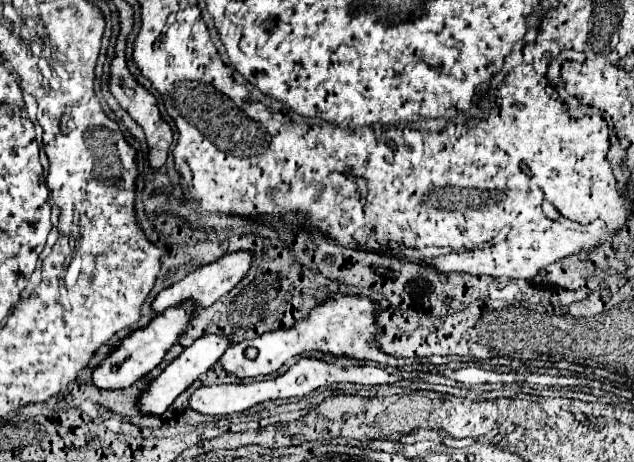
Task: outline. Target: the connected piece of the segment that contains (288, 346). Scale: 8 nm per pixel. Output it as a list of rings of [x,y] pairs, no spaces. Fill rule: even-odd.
[[[331,294],[327,300],[323,300],[321,304],[317,304],[307,318],[299,320],[297,324],[293,324],[287,330],[273,330],[273,332],[265,332],[253,340],[243,340],[239,344],[233,344],[219,360],[219,364],[229,372],[235,374],[237,378],[257,378],[257,376],[267,376],[277,372],[287,360],[291,360],[293,356],[311,352],[311,350],[321,350],[325,354],[333,354],[333,356],[353,356],[359,360],[375,360],[381,364],[389,364],[389,366],[403,366],[407,362],[415,362],[415,360],[407,360],[407,358],[395,358],[389,356],[381,350],[379,342],[377,342],[377,328],[375,328],[375,320],[377,316],[383,312],[383,308],[379,306],[379,302],[367,298],[367,296],[355,296],[355,294]],[[247,348],[257,348],[257,356],[255,358],[247,358],[245,350]]]

